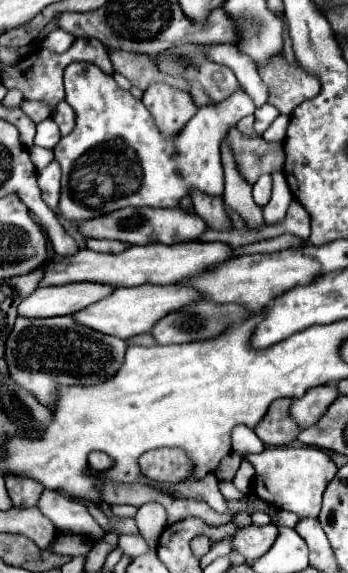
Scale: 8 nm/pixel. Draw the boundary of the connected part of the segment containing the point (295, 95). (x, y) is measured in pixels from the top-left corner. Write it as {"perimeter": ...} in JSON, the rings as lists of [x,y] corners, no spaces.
{"perimeter":[[[284,52],[272,56],[266,66],[258,68],[258,74],[268,86],[268,102],[286,116],[290,116],[298,104],[320,92],[320,80],[302,70],[298,62],[290,64]]]}

